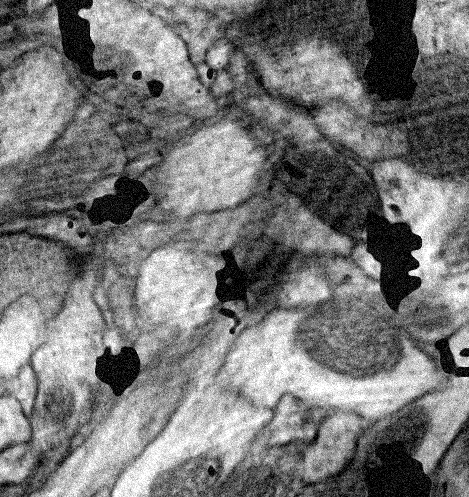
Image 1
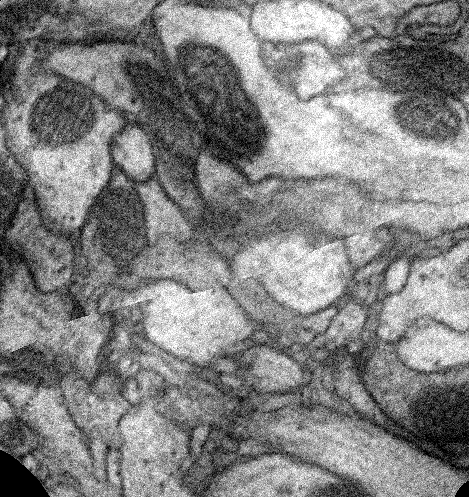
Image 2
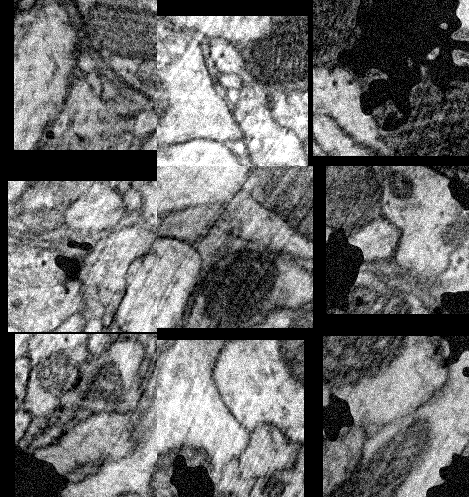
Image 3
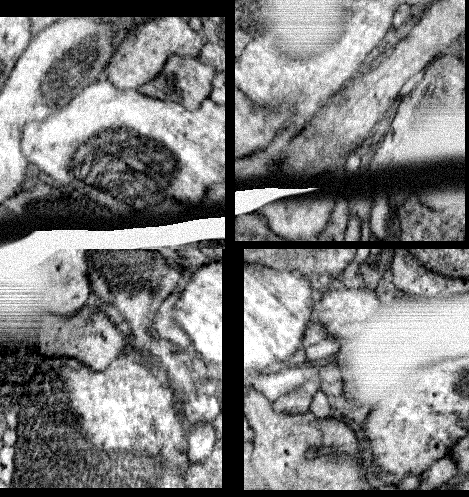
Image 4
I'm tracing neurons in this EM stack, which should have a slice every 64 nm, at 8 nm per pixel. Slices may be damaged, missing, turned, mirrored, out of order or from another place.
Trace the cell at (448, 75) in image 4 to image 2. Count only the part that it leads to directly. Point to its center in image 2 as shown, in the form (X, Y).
(457, 290)

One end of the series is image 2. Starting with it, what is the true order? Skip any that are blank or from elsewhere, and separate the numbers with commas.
2, 4, 1, 3

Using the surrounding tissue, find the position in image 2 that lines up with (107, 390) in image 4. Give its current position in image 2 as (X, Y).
(35, 310)

